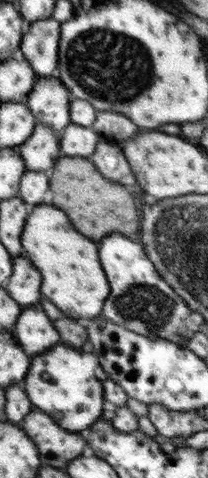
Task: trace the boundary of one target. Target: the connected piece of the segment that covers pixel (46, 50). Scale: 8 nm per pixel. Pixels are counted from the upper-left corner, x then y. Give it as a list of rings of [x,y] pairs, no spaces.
[[[52,17],[26,25],[20,54],[33,65],[38,78],[51,77],[59,67],[61,26]]]

